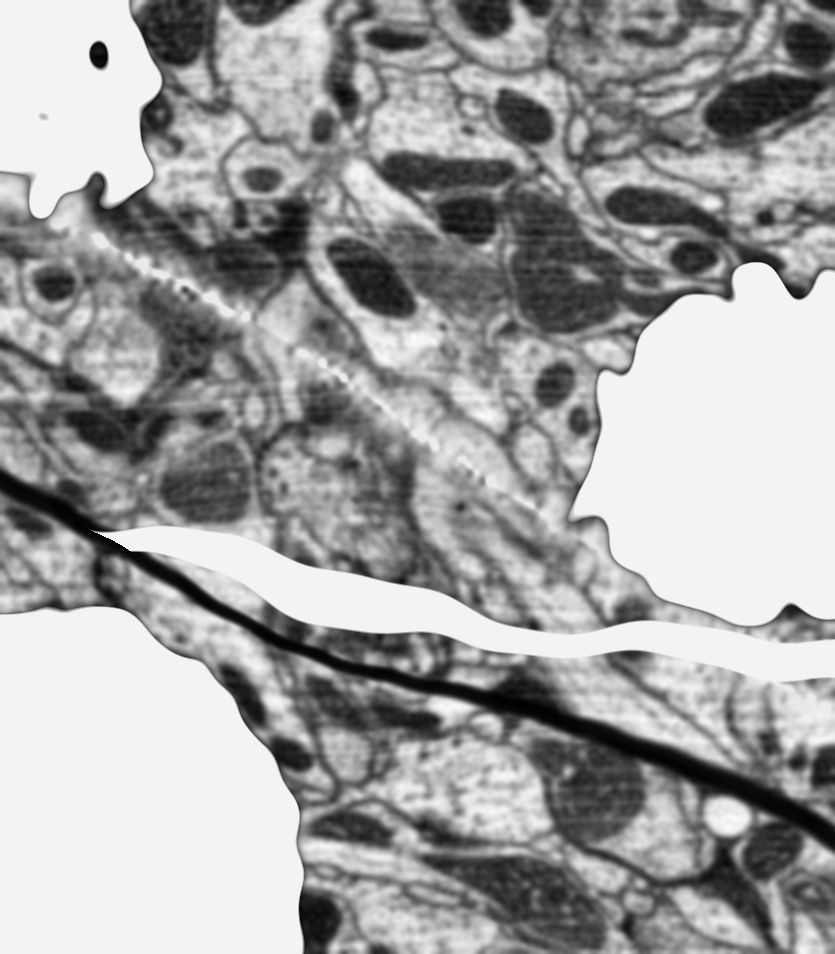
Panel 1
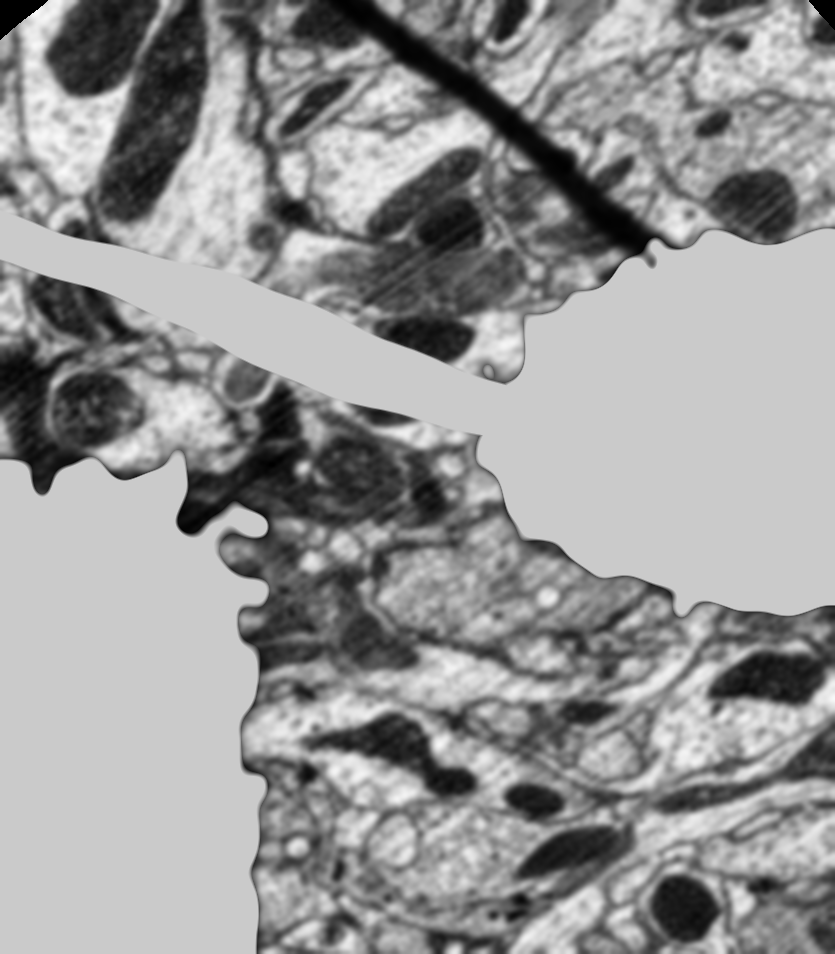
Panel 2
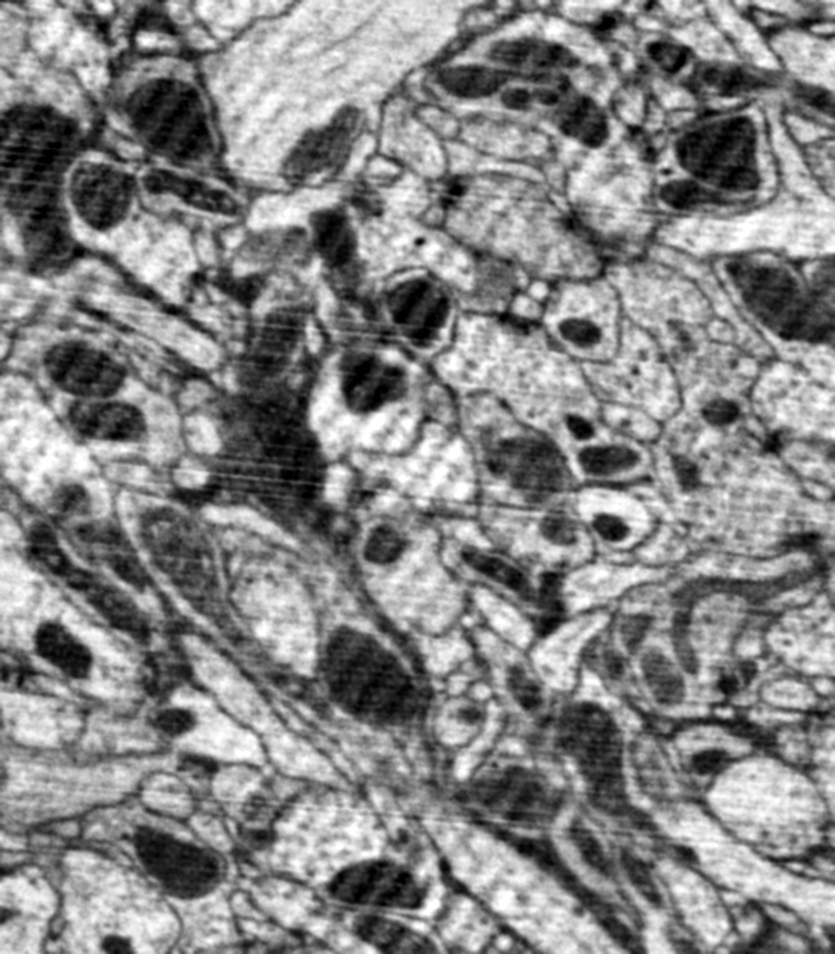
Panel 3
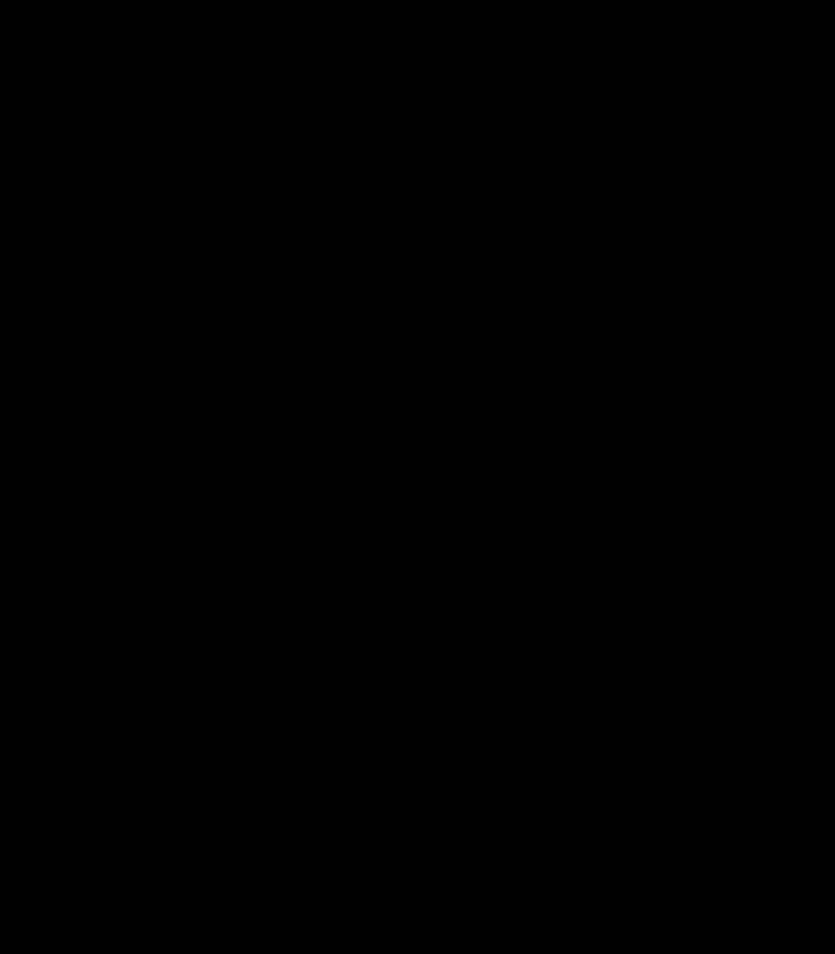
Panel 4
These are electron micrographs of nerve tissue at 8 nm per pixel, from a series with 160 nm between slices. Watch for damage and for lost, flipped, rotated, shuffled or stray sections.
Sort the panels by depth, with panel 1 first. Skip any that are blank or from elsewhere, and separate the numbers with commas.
1, 2, 3

